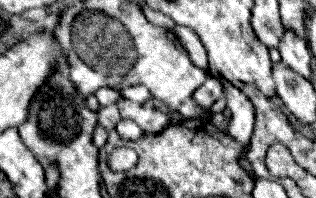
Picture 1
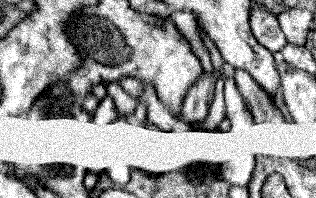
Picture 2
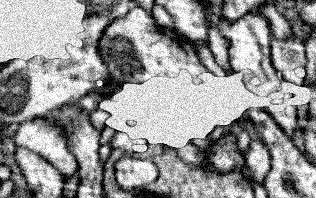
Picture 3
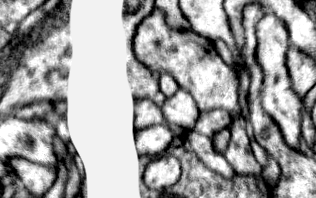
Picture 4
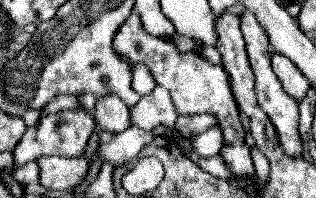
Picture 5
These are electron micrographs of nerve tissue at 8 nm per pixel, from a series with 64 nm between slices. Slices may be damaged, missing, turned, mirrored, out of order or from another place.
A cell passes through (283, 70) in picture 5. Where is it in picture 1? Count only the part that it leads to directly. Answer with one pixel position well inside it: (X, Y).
(267, 24)

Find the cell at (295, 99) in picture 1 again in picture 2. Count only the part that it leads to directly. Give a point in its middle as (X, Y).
(304, 96)

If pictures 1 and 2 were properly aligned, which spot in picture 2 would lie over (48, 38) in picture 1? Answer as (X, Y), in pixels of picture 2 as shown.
(48, 26)

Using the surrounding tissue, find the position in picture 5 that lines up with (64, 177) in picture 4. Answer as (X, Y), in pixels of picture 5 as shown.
(86, 175)

